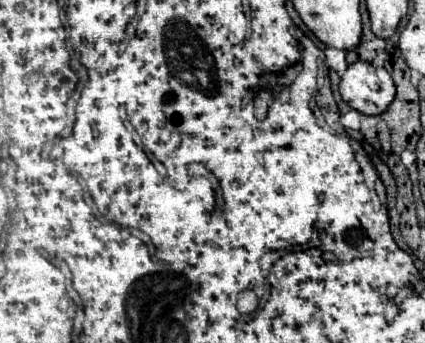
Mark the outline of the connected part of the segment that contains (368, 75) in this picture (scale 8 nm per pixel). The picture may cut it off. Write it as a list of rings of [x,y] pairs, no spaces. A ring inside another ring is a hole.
[[[356,61],[348,65],[346,73],[340,81],[340,95],[342,99],[356,111],[364,115],[372,115],[372,97],[376,95],[390,97],[388,103],[384,103],[384,111],[396,97],[396,85],[386,69],[376,69],[374,65],[366,61]]]

